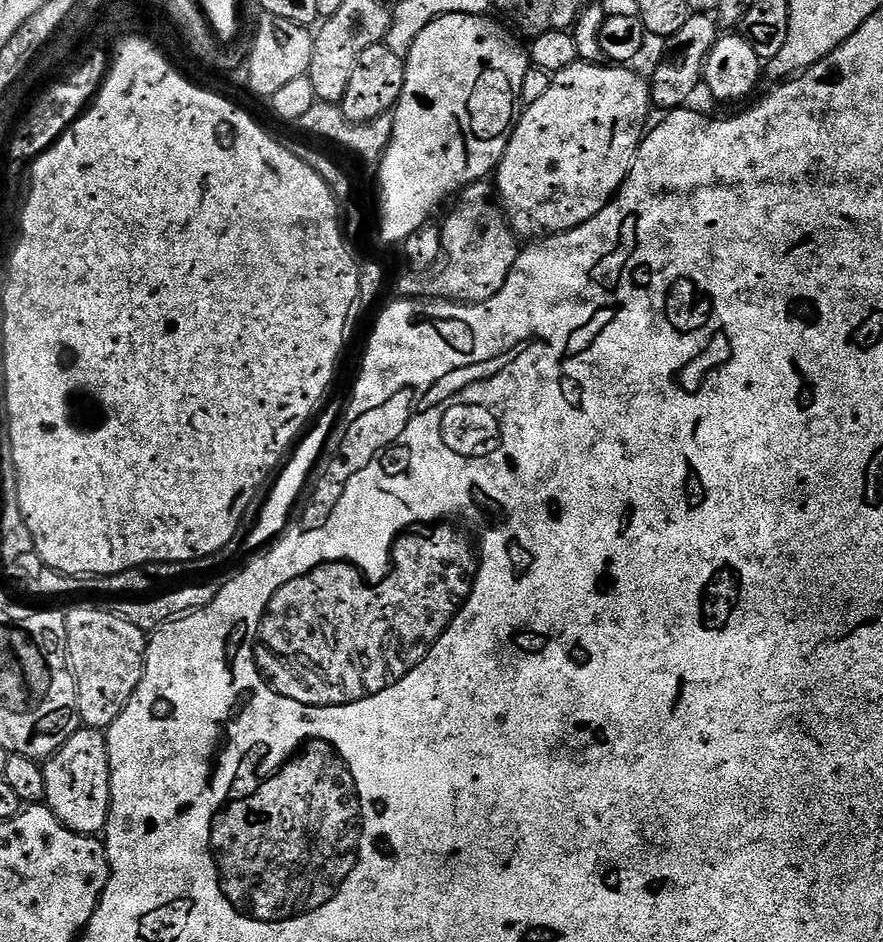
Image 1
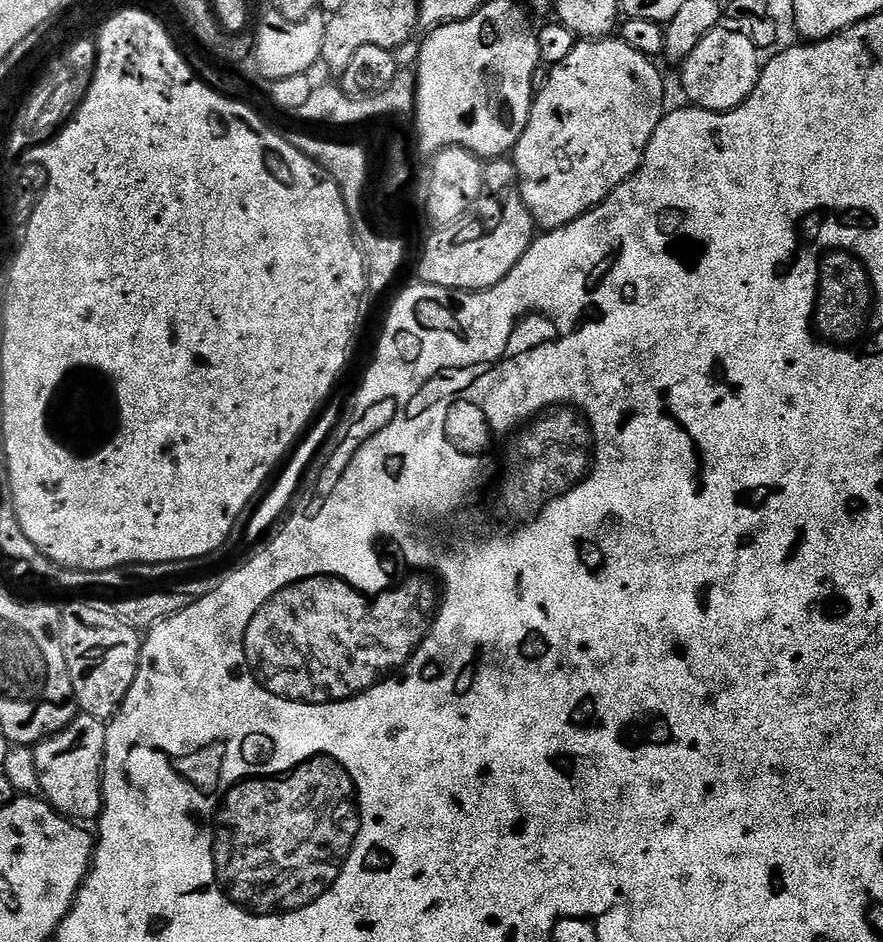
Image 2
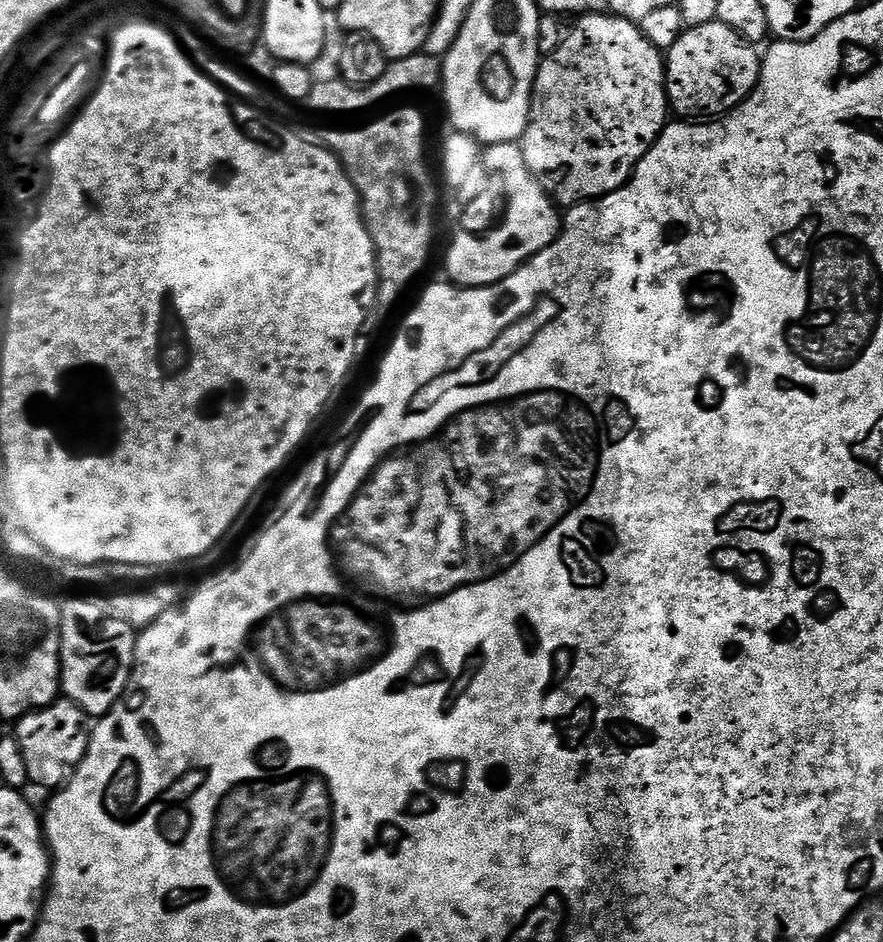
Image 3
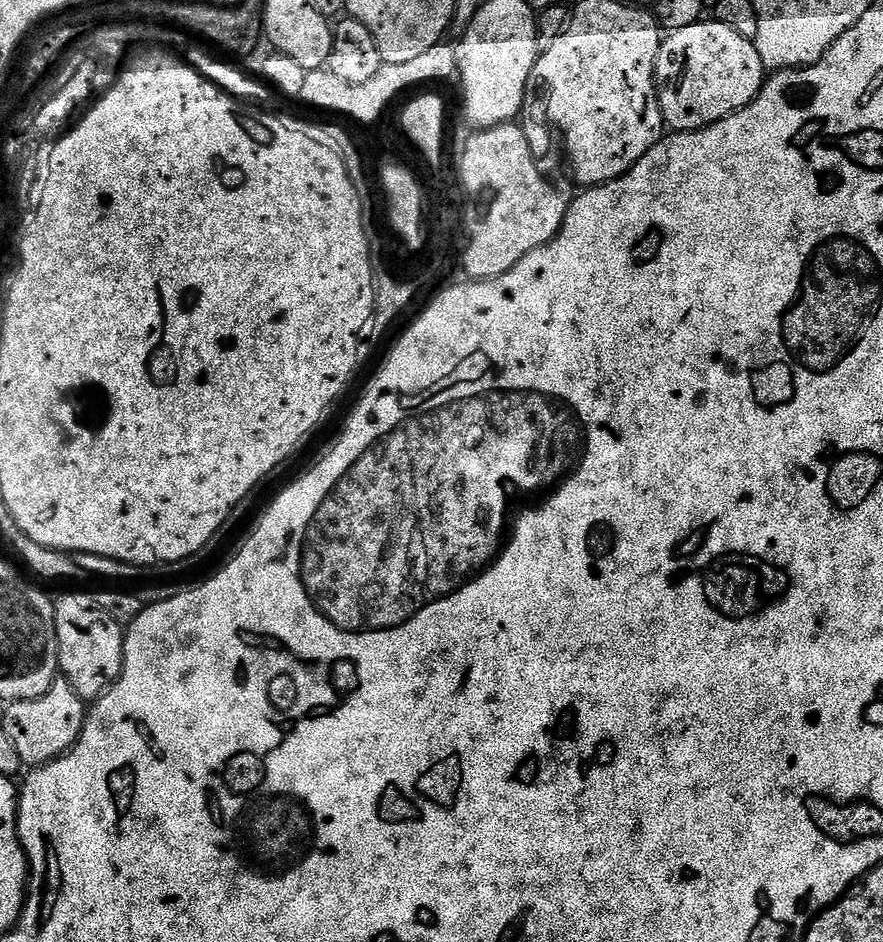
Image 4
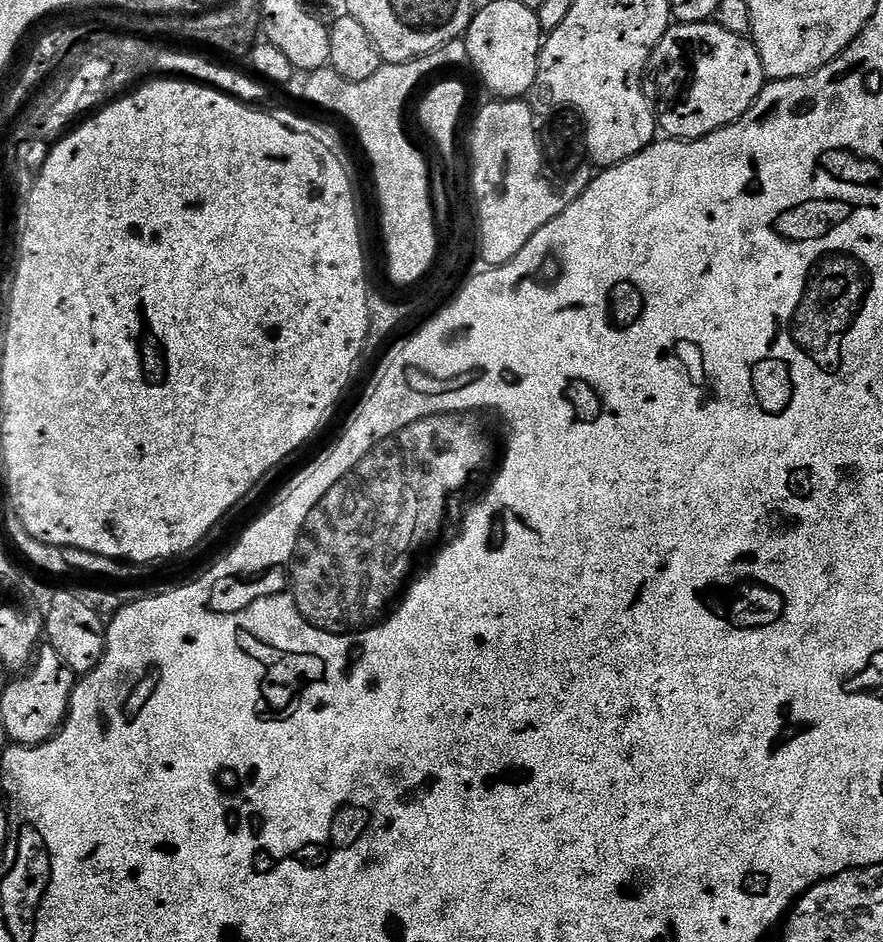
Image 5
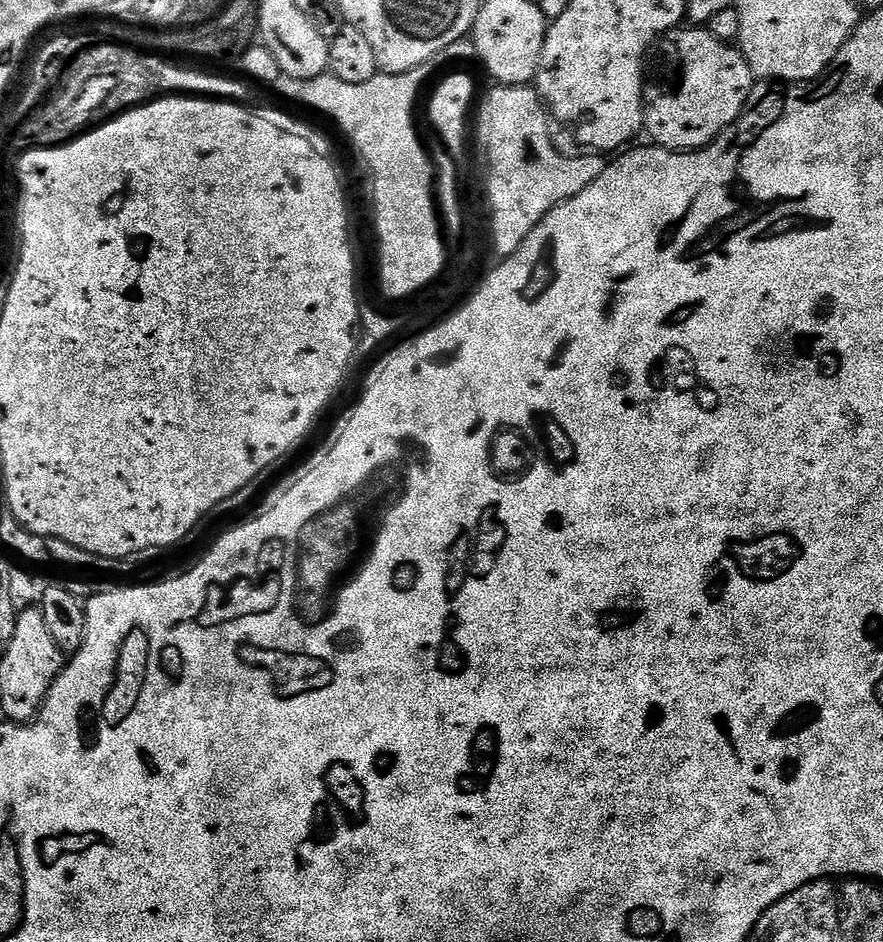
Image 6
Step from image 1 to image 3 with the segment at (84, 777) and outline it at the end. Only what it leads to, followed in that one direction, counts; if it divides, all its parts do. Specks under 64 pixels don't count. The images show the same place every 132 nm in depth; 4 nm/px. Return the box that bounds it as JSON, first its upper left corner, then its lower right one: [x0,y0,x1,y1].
[14,698,90,790]

